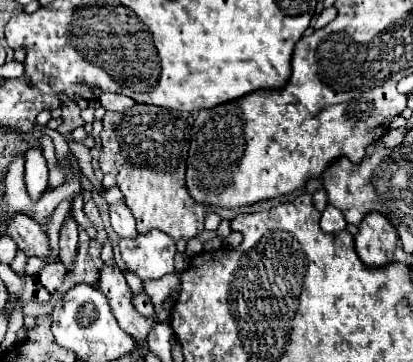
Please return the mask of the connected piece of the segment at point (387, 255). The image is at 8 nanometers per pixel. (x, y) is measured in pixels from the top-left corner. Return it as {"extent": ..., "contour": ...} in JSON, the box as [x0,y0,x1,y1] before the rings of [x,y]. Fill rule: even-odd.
{"extent":[355,213,397,267],"contour":[[[367,213],[355,235],[355,247],[361,261],[369,267],[381,267],[393,261],[397,245],[395,227],[381,213]]]}

